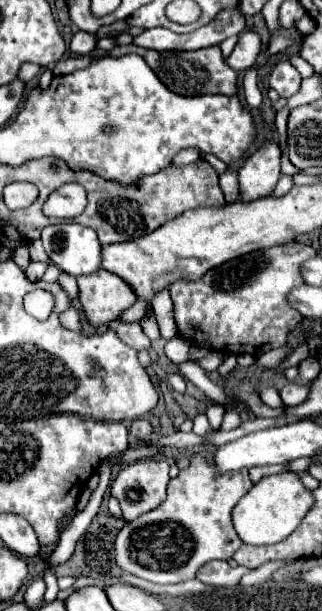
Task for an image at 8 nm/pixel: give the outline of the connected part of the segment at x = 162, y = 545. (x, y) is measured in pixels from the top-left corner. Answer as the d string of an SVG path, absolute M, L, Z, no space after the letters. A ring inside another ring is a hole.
M194 455L190 467L168 483L164 503L122 527L114 543L116 563L136 577L168 585L194 579L196 571L212 559L230 559L242 545L230 513L250 487L248 471L216 475L210 461Z

